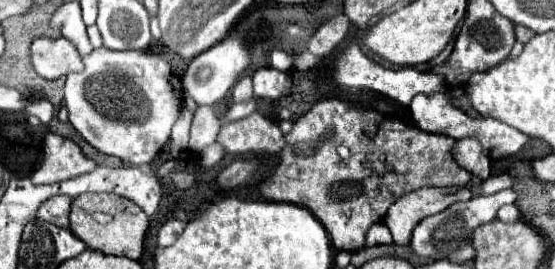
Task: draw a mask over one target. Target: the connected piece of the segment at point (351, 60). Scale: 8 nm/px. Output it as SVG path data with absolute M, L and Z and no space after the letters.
M350 44L344 52L340 52L336 56L336 60L334 60L334 82L344 84L344 86L352 86L352 88L374 90L380 96L388 96L388 100L394 100L394 102L398 102L402 106L408 106L410 100L420 92L422 94L436 94L436 92L446 92L448 90L444 86L444 80L436 78L434 74L418 72L416 68L410 68L410 66L392 70L392 68L384 68L384 66L376 64L374 60L370 60L368 56L362 54L358 44Z

